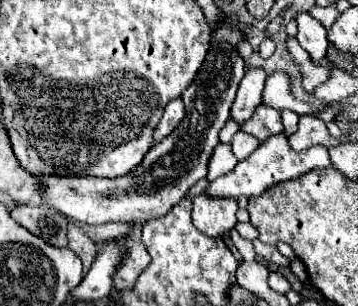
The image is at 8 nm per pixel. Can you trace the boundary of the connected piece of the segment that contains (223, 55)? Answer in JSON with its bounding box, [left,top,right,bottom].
[36,17,244,225]

